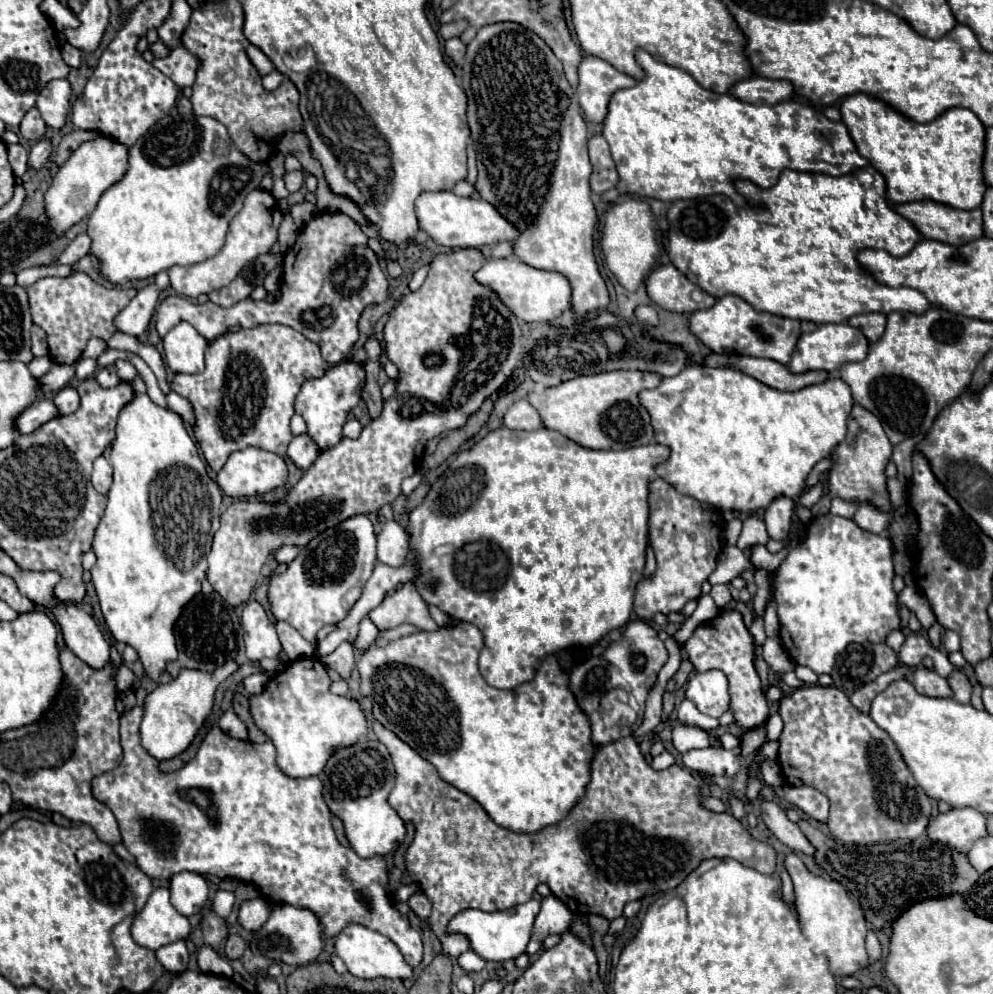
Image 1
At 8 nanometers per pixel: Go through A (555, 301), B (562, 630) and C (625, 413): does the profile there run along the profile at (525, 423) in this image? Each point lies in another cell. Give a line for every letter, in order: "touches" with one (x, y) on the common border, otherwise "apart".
A: apart
B: touches (521, 429)
C: touches (536, 411)

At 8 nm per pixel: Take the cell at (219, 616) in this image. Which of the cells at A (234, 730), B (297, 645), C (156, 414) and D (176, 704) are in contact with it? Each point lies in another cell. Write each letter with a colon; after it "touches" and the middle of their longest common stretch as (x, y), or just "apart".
A: apart
B: apart
C: touches (173, 630)
D: touches (203, 670)

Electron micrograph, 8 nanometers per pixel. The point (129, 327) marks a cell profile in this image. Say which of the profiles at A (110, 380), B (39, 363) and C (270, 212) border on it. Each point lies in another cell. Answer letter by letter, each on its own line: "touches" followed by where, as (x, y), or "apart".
A: apart
B: apart
C: touches (169, 277)

